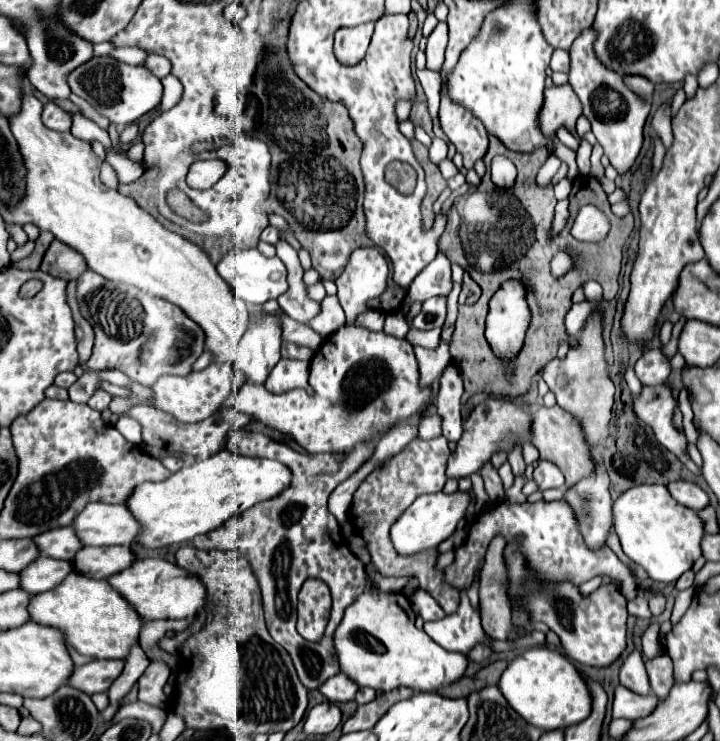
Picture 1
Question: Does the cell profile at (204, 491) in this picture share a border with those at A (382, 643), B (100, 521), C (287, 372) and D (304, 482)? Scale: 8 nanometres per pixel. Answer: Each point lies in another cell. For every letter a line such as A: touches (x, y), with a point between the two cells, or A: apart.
A: apart
B: touches (137, 520)
C: apart
D: touches (258, 502)

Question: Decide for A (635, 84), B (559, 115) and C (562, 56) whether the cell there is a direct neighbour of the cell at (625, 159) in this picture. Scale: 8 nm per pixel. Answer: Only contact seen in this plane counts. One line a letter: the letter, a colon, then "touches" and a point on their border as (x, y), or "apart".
A: touches (633, 91)
B: touches (577, 97)
C: touches (570, 61)

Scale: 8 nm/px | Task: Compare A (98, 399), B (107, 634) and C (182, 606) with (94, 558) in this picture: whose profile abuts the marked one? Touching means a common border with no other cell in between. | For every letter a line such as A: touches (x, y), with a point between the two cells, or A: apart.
A: apart
B: touches (90, 576)
C: touches (123, 570)

